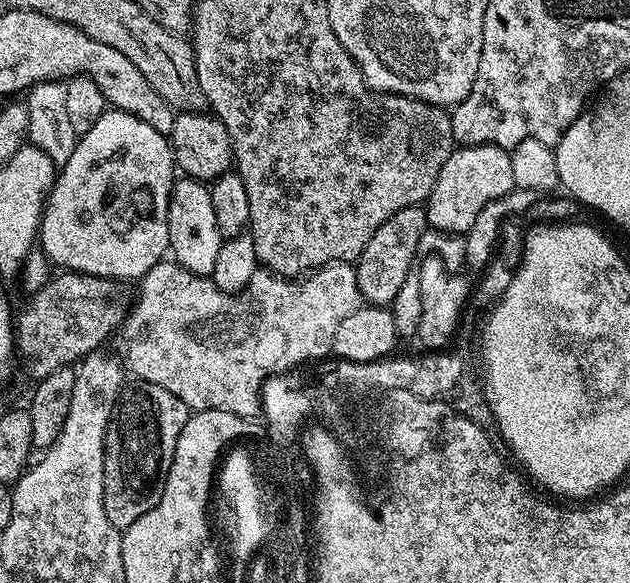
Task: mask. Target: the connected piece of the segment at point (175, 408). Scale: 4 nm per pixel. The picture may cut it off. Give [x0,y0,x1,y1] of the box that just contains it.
[104,381,192,529]

